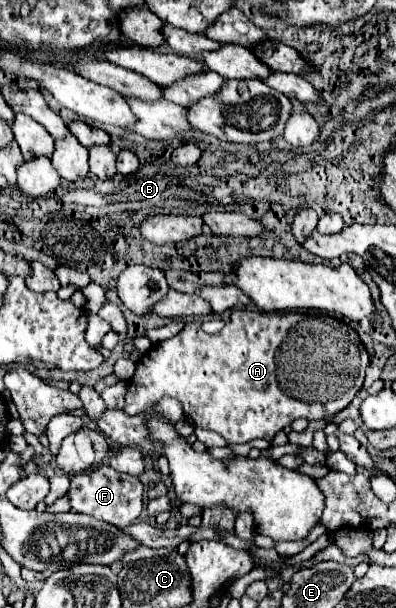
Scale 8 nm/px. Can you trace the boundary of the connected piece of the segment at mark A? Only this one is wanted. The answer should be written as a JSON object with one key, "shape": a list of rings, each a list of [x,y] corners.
{"shape":[[[234,310],[232,320],[216,334],[202,330],[198,320],[192,320],[174,338],[154,344],[140,360],[134,378],[128,382],[124,410],[128,414],[144,412],[160,396],[178,398],[184,414],[194,426],[218,432],[230,444],[246,444],[254,438],[272,440],[278,430],[290,426],[296,418],[324,420],[342,412],[364,384],[364,374],[370,364],[370,354],[352,326],[328,312],[260,312]]]}

